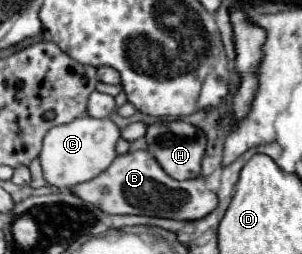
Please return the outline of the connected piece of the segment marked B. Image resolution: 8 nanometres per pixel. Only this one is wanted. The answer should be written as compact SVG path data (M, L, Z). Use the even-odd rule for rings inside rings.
M147 150L117 156L105 172L89 182L77 184L75 188L71 188L71 192L83 196L85 200L91 200L91 204L111 214L145 214L173 220L201 220L217 208L217 196L207 190L199 178L183 182L169 178Z

